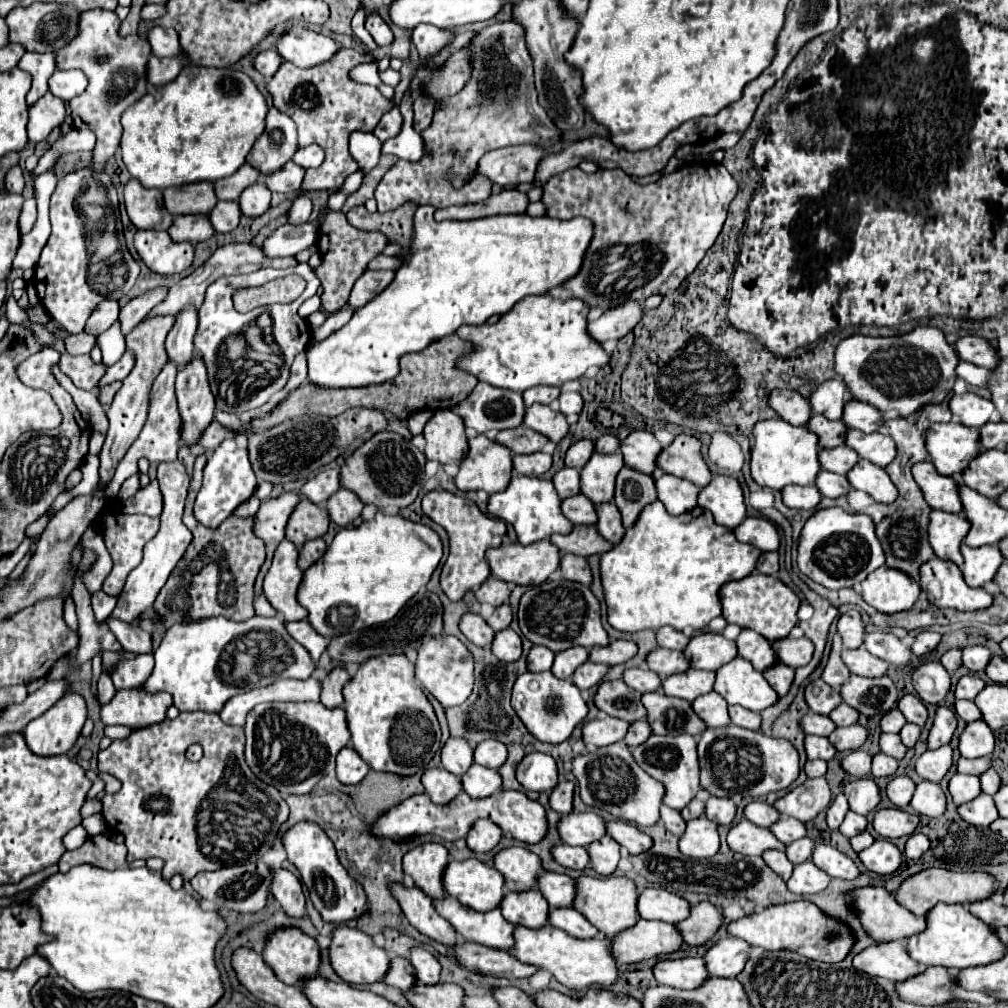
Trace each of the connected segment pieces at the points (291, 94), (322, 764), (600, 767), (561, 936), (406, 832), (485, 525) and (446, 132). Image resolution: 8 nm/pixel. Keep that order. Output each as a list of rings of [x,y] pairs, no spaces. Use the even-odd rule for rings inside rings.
[[[338,49],[332,61],[314,65],[314,69],[300,69],[290,63],[282,63],[278,73],[268,81],[266,89],[272,95],[274,105],[290,115],[298,125],[298,145],[306,147],[318,143],[326,151],[326,161],[318,169],[307,169],[302,181],[302,193],[316,189],[340,189],[344,179],[358,171],[358,163],[348,151],[348,137],[354,131],[374,131],[384,113],[394,107],[392,99],[382,97],[376,87],[354,83],[348,73],[354,65],[374,61],[370,53],[356,49]]]
[[[308,701],[308,703],[262,703],[262,705],[256,705],[256,707],[248,713],[248,721],[246,721],[246,761],[248,761],[250,769],[254,771],[254,775],[256,775],[258,779],[262,779],[262,781],[268,783],[268,785],[274,785],[280,793],[310,793],[312,787],[314,787],[322,777],[334,775],[336,755],[338,755],[338,751],[344,749],[348,743],[350,743],[350,731],[348,731],[346,715],[344,715],[344,709],[342,709],[342,707],[326,709],[322,703],[314,703],[314,701]]]
[[[618,741],[608,747],[600,747],[588,755],[580,755],[572,761],[572,773],[580,785],[580,797],[586,805],[598,807],[622,821],[638,827],[652,827],[660,819],[660,805],[666,789],[660,781],[652,779],[632,757],[630,747]]]
[[[518,925],[514,931],[514,939],[516,939],[516,945],[510,949],[510,953],[518,961],[550,971],[562,985],[570,989],[584,989],[588,985],[610,987],[618,979],[620,965],[612,955],[612,941],[608,939],[598,939],[598,937],[596,939],[574,939],[560,929],[554,929],[552,925],[544,929],[526,929]]]
[[[462,791],[448,805],[432,803],[430,797],[426,797],[426,793],[412,795],[410,799],[402,801],[400,805],[380,815],[372,823],[372,833],[378,839],[392,839],[392,841],[402,841],[402,839],[416,837],[416,835],[436,835],[436,837],[442,837],[444,841],[458,841],[468,835],[468,831],[474,827],[474,821],[478,819],[490,819],[498,823],[514,839],[528,843],[528,845],[542,841],[548,829],[544,807],[538,801],[528,799],[522,791],[498,791],[486,799],[472,799]]]
[[[450,491],[426,493],[422,499],[422,509],[432,521],[436,521],[448,531],[450,555],[446,559],[446,565],[442,567],[440,585],[450,601],[460,601],[466,595],[466,591],[472,591],[472,589],[476,591],[490,577],[486,549],[498,547],[502,543],[502,537],[506,535],[506,523],[502,519],[484,515],[476,503],[462,499]]]
[[[506,21],[506,23],[496,23],[496,25],[490,25],[490,27],[480,29],[480,31],[478,31],[478,37],[470,43],[470,55],[472,55],[472,67],[474,67],[474,69],[472,69],[472,79],[468,81],[468,85],[466,85],[460,93],[456,93],[454,97],[442,101],[442,107],[434,111],[434,121],[432,121],[430,129],[422,131],[422,139],[426,141],[426,145],[428,145],[428,149],[432,151],[432,155],[430,155],[430,157],[424,155],[418,163],[402,161],[402,159],[400,159],[400,161],[398,161],[398,163],[382,177],[382,181],[380,181],[380,185],[376,187],[376,193],[374,193],[374,195],[376,195],[376,201],[378,201],[378,211],[380,211],[380,213],[398,209],[398,207],[404,205],[404,203],[432,205],[432,207],[436,207],[436,209],[446,209],[446,207],[452,207],[452,205],[472,205],[472,203],[482,203],[484,199],[488,199],[490,187],[492,187],[492,185],[490,185],[488,179],[484,179],[484,177],[480,177],[480,175],[472,175],[472,173],[476,173],[474,169],[476,169],[476,165],[478,165],[478,161],[480,161],[480,157],[482,157],[484,153],[488,153],[488,151],[492,151],[492,149],[498,149],[498,147],[506,147],[506,145],[524,145],[524,143],[534,143],[534,145],[550,147],[550,145],[554,145],[554,143],[560,139],[558,127],[550,121],[550,117],[548,117],[548,113],[542,109],[542,105],[538,105],[538,95],[536,95],[536,89],[534,89],[534,67],[532,67],[532,57],[530,57],[530,53],[528,53],[526,37],[524,37],[524,27],[522,27],[520,23],[516,23],[516,21]],[[452,175],[472,175],[472,177],[468,177],[468,183],[466,183],[462,189],[454,191],[454,189],[450,187],[450,177],[452,177]]]

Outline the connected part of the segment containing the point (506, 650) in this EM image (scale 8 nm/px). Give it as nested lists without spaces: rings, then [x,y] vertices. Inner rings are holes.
[[[510,627],[504,631],[498,631],[492,643],[492,653],[506,663],[514,663],[522,657],[522,639],[516,635]]]

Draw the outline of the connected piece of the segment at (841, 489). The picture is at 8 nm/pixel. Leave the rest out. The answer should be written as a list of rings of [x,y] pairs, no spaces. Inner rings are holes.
[[[824,469],[816,477],[816,487],[824,497],[830,497],[830,499],[844,497],[850,491],[850,483],[844,475],[836,475],[836,473],[830,473]]]

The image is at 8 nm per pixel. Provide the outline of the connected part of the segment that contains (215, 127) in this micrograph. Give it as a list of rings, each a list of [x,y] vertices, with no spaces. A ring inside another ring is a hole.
[[[188,63],[174,81],[154,87],[124,111],[123,162],[146,189],[218,181],[246,161],[252,145],[264,133],[266,111],[266,99],[246,73]]]

